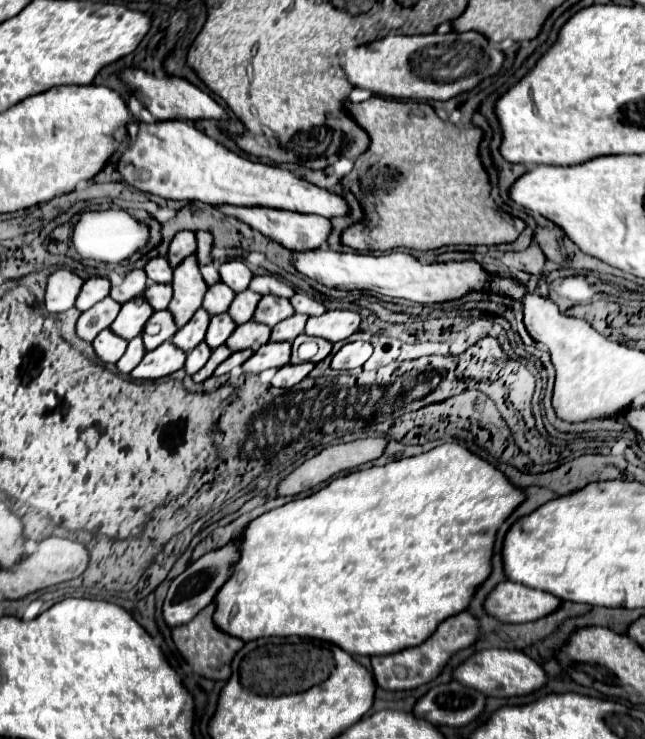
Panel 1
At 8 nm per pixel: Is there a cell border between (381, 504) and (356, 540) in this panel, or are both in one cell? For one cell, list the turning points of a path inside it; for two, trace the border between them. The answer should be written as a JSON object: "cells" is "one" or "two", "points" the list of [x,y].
{"cells":"one","points":[[374,533]]}

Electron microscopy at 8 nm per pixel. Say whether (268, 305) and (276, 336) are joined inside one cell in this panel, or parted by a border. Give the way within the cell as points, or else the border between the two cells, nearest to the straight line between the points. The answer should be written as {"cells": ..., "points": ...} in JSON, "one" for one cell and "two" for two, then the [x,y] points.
{"cells":"two","points":[[272,329],[277,324],[279,324],[279,322],[282,322],[287,318],[293,317],[293,314],[296,313]]}

